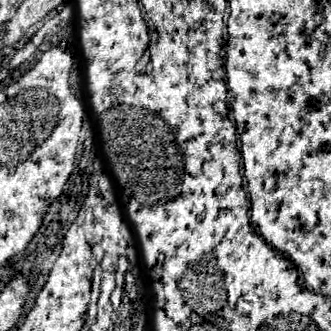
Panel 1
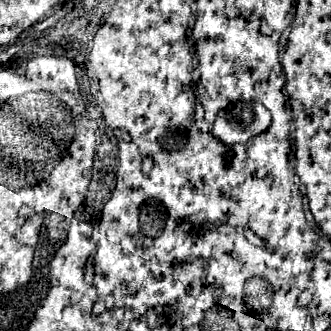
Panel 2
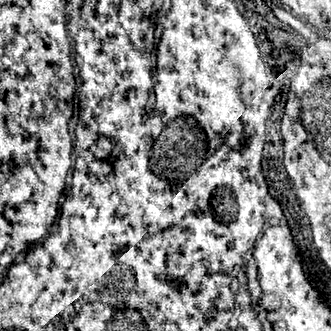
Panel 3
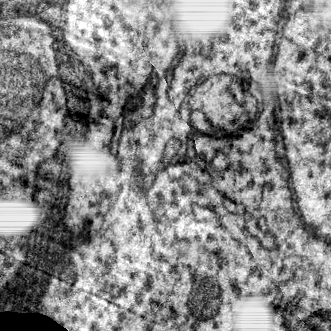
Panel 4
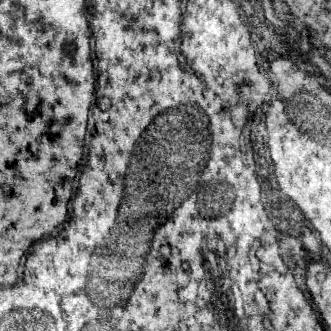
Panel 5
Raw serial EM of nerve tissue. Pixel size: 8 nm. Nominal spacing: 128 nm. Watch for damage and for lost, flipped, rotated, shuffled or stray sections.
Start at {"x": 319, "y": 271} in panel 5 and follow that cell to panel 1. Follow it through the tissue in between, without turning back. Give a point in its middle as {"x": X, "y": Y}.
{"x": 6, "y": 313}

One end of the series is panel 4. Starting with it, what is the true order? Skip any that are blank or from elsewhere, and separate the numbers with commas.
4, 2, 3, 1, 5

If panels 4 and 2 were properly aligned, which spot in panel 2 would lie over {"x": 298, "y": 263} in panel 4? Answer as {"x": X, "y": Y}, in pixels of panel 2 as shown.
{"x": 321, "y": 273}

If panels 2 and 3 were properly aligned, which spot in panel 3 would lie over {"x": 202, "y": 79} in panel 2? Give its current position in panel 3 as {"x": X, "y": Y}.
{"x": 153, "y": 88}

